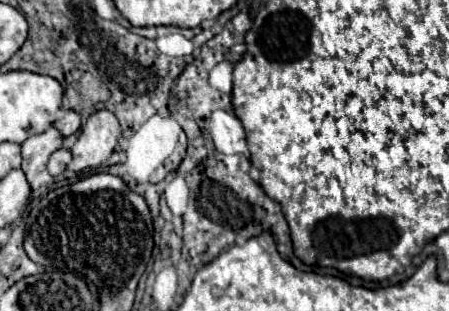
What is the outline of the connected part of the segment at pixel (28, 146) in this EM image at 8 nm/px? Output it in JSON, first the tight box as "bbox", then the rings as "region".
{"bbox":[21,127,63,181],"region":[[[55,127],[47,129],[41,135],[33,135],[25,143],[21,143],[21,157],[23,157],[21,169],[27,181],[31,181],[37,173],[41,173],[47,167],[49,155],[61,149],[61,145],[63,145],[63,137],[61,133],[57,133]]]}

